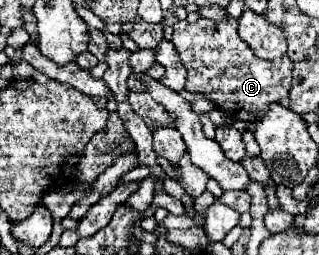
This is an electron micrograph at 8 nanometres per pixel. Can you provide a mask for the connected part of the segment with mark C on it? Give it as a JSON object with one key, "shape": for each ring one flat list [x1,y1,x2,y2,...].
{"shape":[[225,16,219,22,199,18,195,24,181,20,173,26,171,42,187,68,185,90,205,94,229,120,257,122,273,102,287,98,293,62,287,56,279,60,261,60,253,56,249,46,239,38,237,26,237,20,231,16]]}

